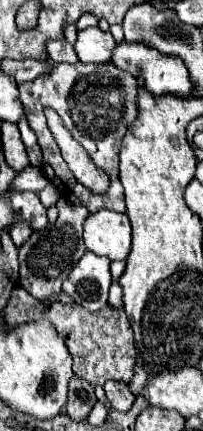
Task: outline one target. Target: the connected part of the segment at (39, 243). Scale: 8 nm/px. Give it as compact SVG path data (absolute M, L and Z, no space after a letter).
M65 198L57 202L57 208L59 208L57 220L53 224L47 224L43 230L33 230L29 240L19 248L19 262L21 262L19 284L37 300L43 300L43 298L49 298L51 294L61 292L63 280L71 274L81 254L85 254L85 244L81 234L83 234L83 222L89 216L89 210L85 206L67 202Z

